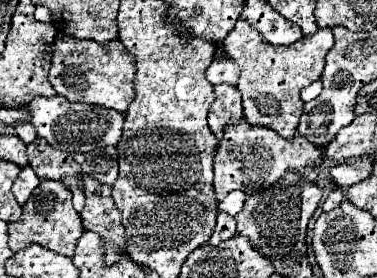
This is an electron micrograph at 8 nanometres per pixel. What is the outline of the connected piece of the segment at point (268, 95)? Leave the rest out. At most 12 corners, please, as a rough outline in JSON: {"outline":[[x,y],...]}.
{"outline":[[236,23],[222,47],[242,71],[244,119],[294,137],[300,91],[320,79],[330,29],[288,47]]}

